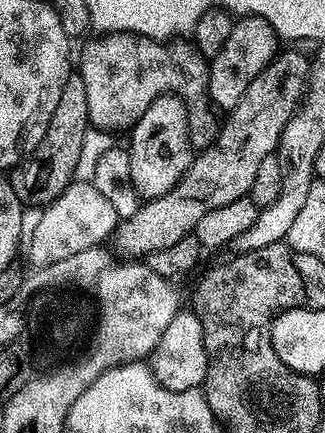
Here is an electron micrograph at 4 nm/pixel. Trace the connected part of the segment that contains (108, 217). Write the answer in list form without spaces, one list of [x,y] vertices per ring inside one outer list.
[[[74,180],[59,197],[41,210],[39,224],[27,243],[29,258],[37,268],[59,264],[59,260],[67,260],[67,256],[75,256],[75,252],[108,243],[108,238],[114,237],[118,225],[117,213],[115,208],[111,208],[107,196],[103,196],[92,181]]]

